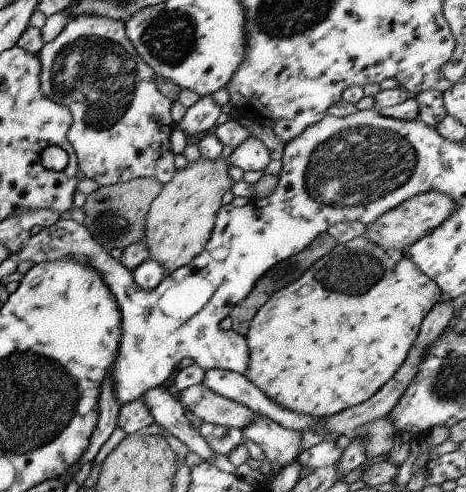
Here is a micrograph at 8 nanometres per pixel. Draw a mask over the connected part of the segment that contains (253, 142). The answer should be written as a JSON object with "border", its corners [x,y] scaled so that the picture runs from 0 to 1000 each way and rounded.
{"border":[[[536,276],[519,295],[500,303],[489,327],[500,337],[515,339],[524,350],[567,348],[584,327],[579,311],[564,289]]]}

